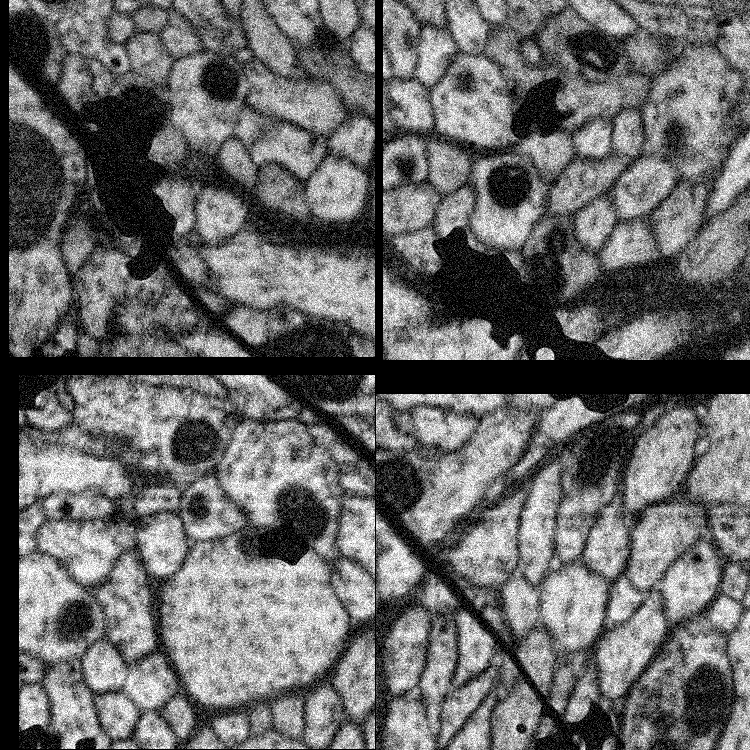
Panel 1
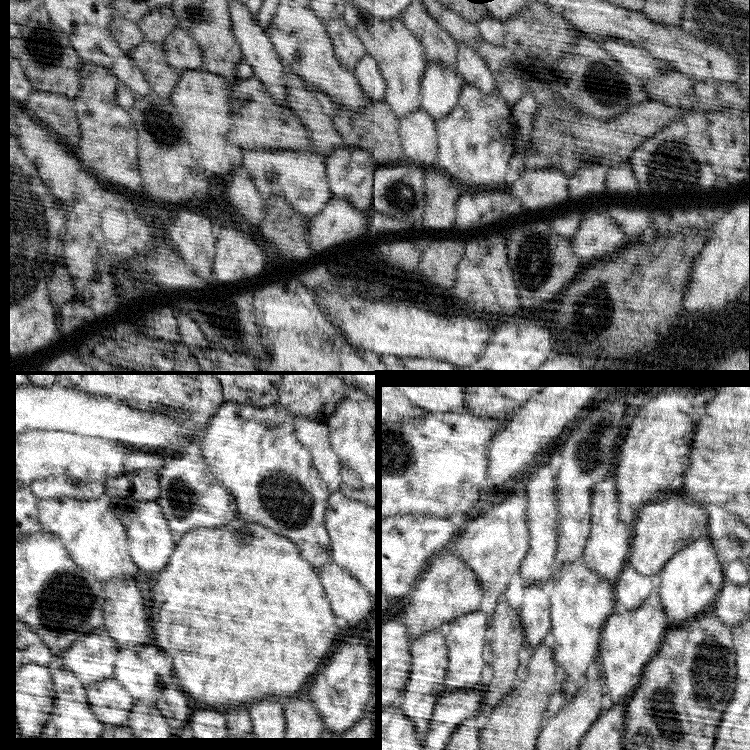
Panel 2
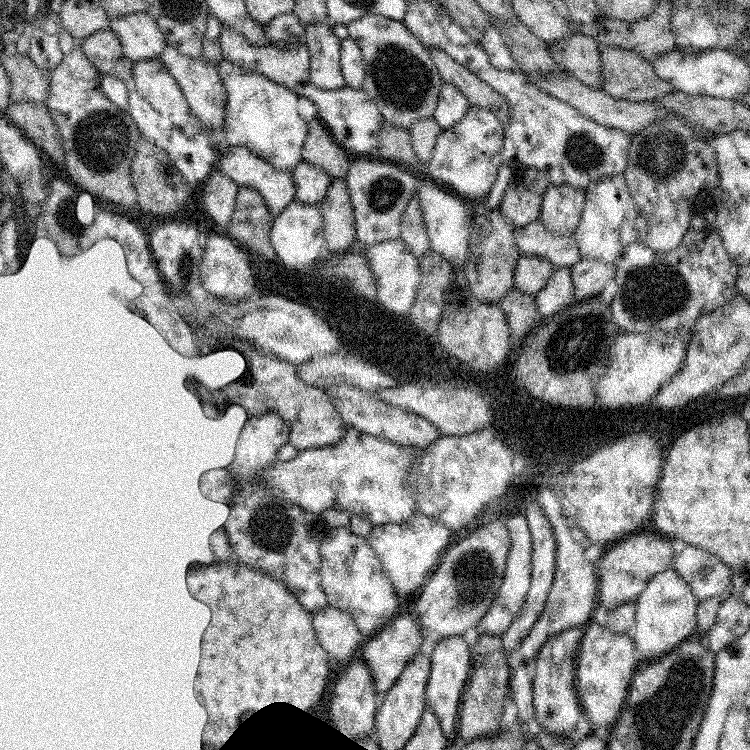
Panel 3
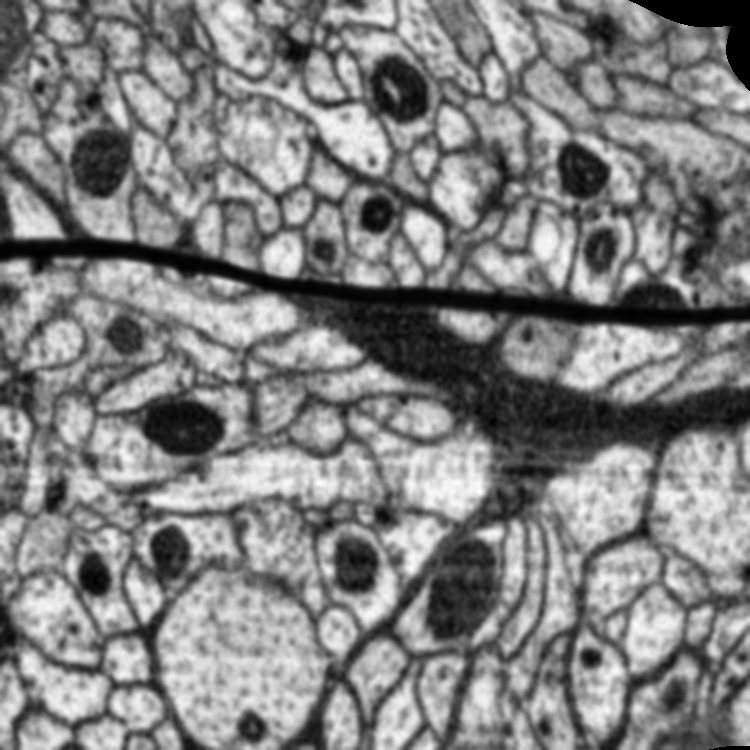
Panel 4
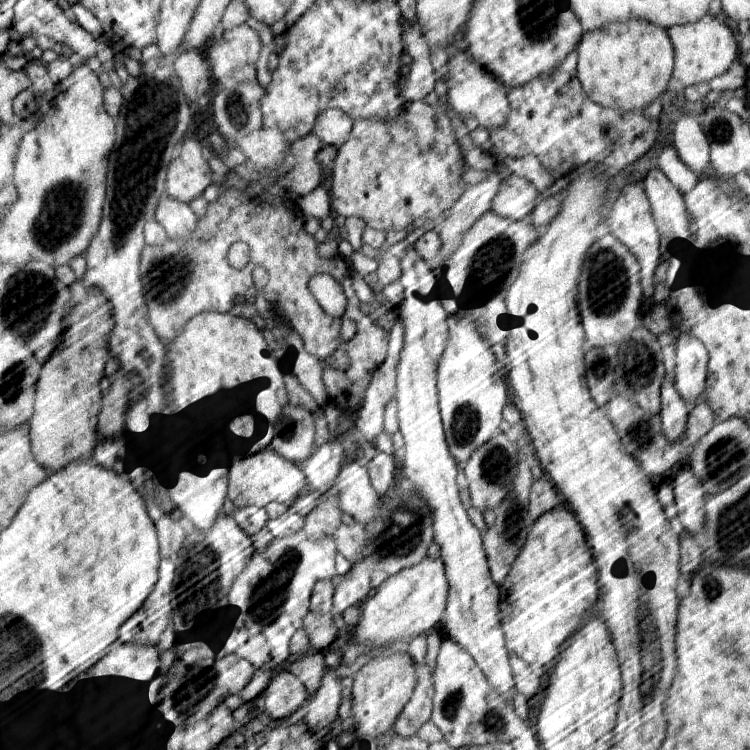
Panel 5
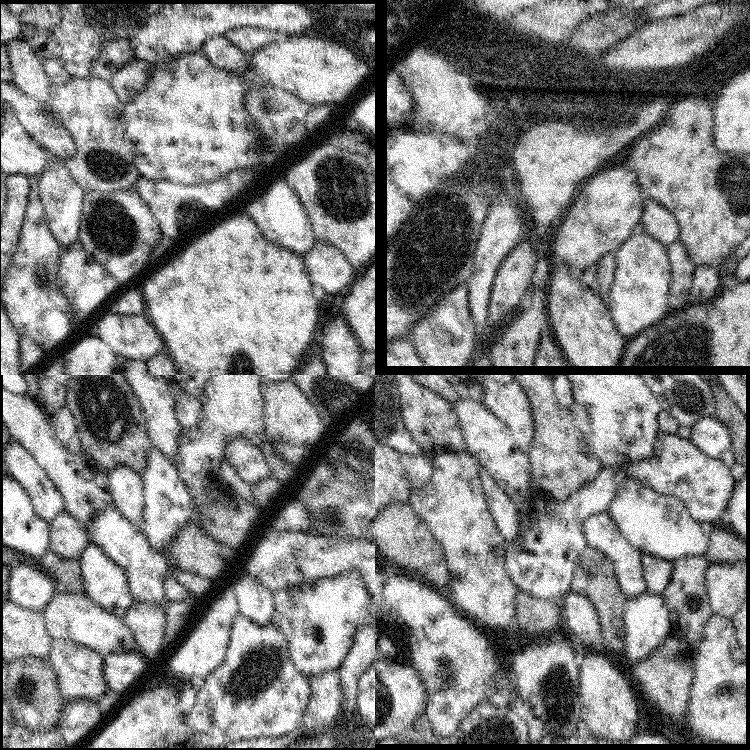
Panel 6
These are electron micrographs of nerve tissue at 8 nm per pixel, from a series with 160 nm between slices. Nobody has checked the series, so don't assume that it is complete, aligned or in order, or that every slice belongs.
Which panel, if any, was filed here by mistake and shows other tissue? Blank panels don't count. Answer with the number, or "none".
5

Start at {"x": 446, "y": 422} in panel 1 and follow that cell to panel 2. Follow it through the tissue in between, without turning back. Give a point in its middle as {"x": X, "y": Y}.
{"x": 432, "y": 395}

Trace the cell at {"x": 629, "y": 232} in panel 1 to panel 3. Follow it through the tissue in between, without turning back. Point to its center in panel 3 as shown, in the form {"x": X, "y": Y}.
{"x": 558, "y": 293}

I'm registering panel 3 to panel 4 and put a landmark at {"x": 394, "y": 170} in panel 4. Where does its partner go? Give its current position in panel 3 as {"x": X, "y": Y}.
{"x": 395, "y": 154}

